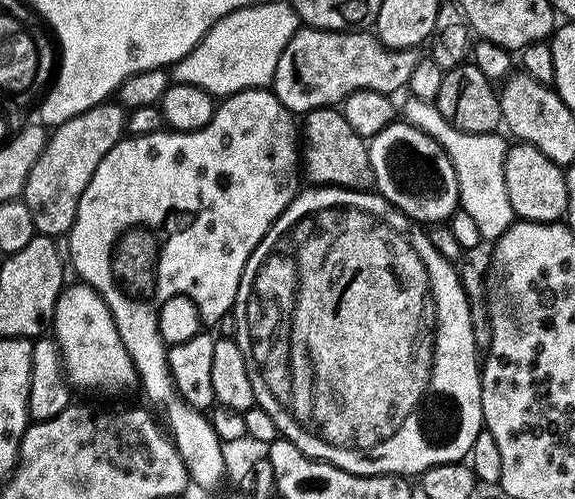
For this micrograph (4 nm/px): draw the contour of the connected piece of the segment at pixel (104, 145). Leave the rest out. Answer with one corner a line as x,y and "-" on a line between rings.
106,101
87,109
74,119
52,128
35,169
27,177
23,202
31,209
36,234
68,236
79,209
79,201
99,165
99,161
126,134
126,108
120,102

